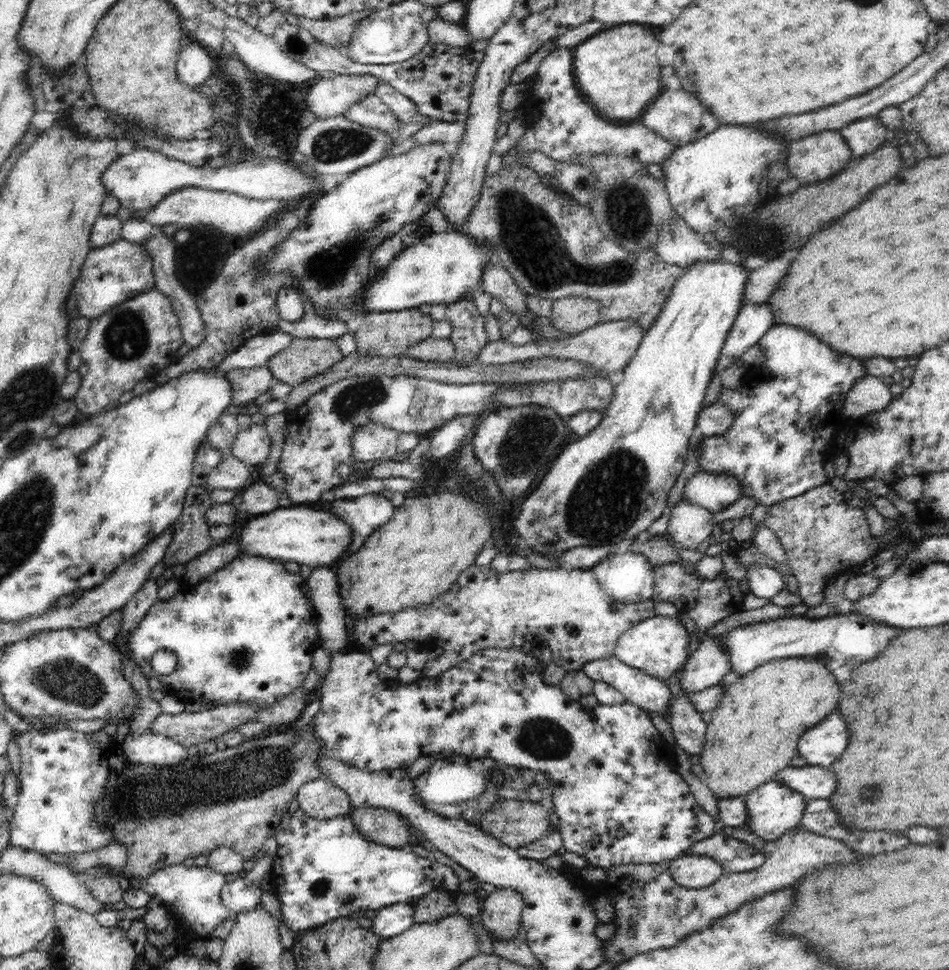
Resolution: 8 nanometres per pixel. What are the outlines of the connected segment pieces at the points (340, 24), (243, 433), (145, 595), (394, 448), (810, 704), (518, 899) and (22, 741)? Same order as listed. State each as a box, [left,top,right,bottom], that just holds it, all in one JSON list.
[[298,14,355,47],[229,423,271,466],[121,579,159,636],[352,422,422,462],[698,658,841,801],[481,888,524,939],[10,728,121,854]]

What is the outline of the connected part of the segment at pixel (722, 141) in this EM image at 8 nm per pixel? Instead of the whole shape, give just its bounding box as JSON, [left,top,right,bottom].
[660,124,789,235]

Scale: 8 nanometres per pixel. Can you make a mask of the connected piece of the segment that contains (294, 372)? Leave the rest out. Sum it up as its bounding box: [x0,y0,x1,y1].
[267,338,344,385]

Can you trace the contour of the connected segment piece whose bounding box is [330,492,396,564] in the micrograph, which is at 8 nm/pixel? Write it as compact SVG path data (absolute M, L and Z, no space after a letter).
M381 492L367 494L352 500L335 498L332 501L330 513L334 513L334 516L348 523L352 529L350 552L344 552L346 556L338 564L354 554L374 530L384 526L393 517L395 510L396 507Z

